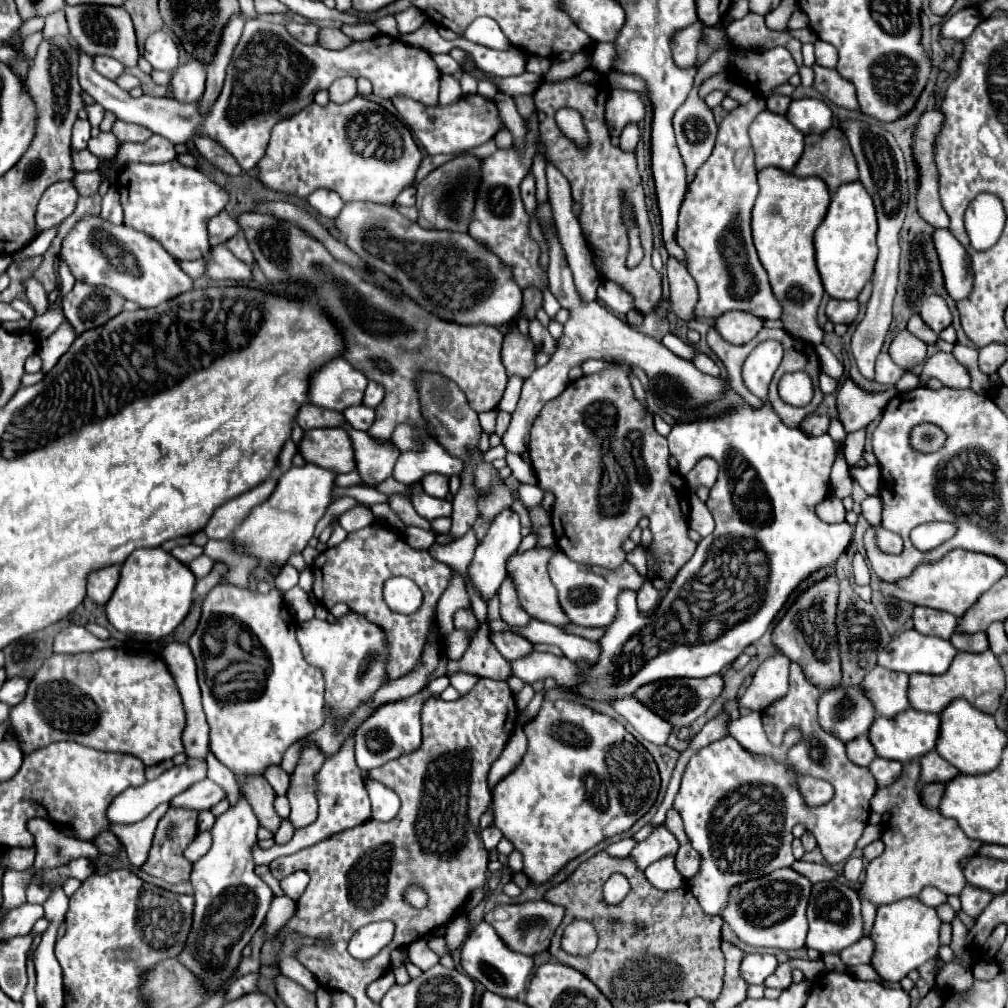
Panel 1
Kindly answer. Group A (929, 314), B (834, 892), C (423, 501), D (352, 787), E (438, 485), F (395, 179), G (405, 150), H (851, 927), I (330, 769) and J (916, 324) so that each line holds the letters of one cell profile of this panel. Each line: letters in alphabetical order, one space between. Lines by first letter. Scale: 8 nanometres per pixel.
A
B H
C
D I
E
F G
J

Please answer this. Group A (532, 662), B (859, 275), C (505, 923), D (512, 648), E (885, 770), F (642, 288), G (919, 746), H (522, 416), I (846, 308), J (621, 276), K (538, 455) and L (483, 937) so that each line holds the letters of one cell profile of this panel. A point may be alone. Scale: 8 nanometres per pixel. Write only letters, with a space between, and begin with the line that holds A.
A
B
C
D
E
F J
G
H
I
K
L

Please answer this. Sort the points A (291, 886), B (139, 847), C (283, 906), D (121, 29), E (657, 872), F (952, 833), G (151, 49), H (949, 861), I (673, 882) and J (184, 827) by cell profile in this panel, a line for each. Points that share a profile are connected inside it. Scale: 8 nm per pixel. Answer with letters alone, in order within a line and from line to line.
A
B
C
D
E I
F H
G
J

